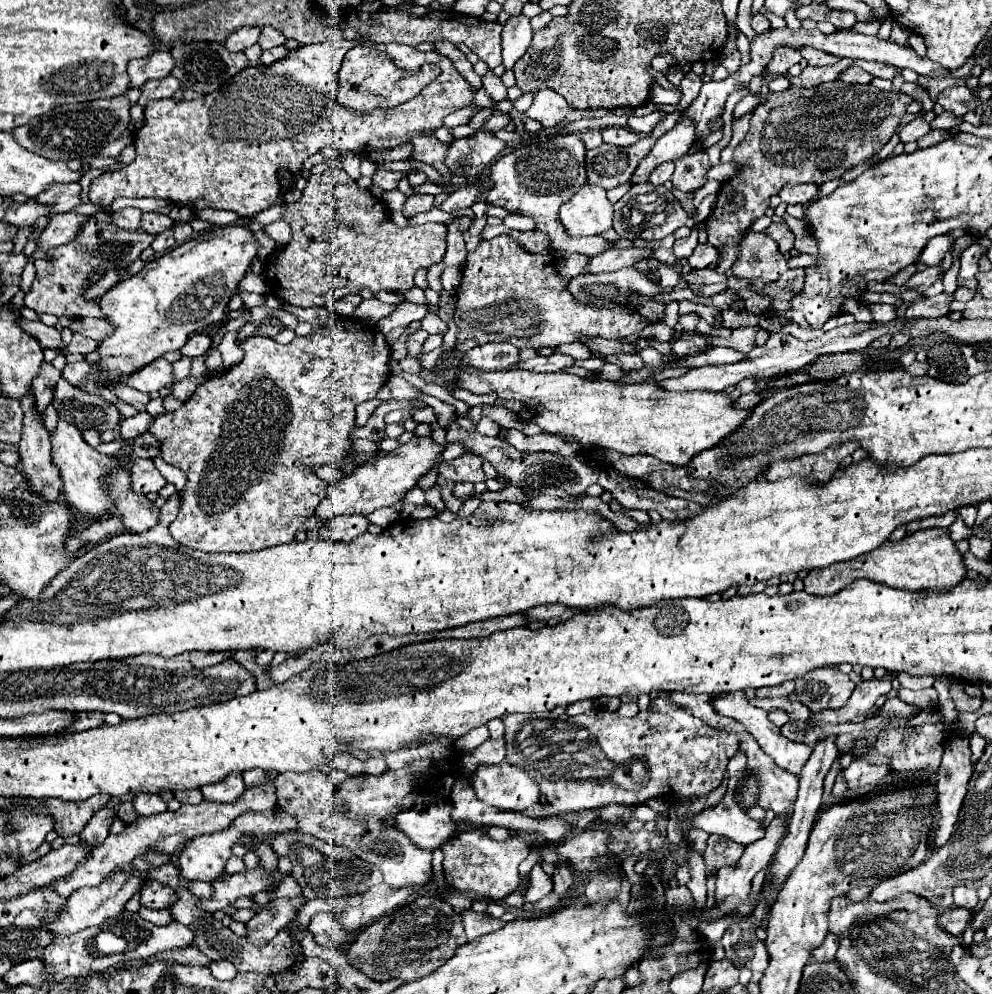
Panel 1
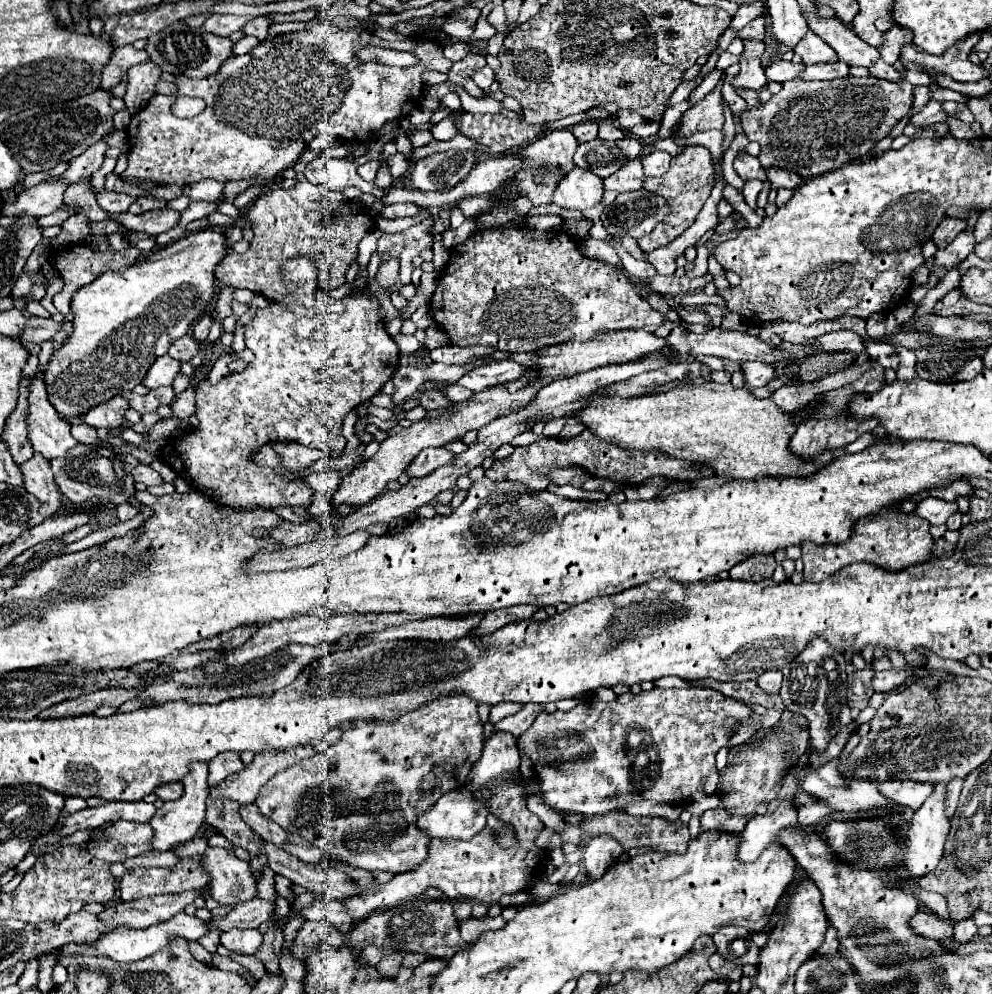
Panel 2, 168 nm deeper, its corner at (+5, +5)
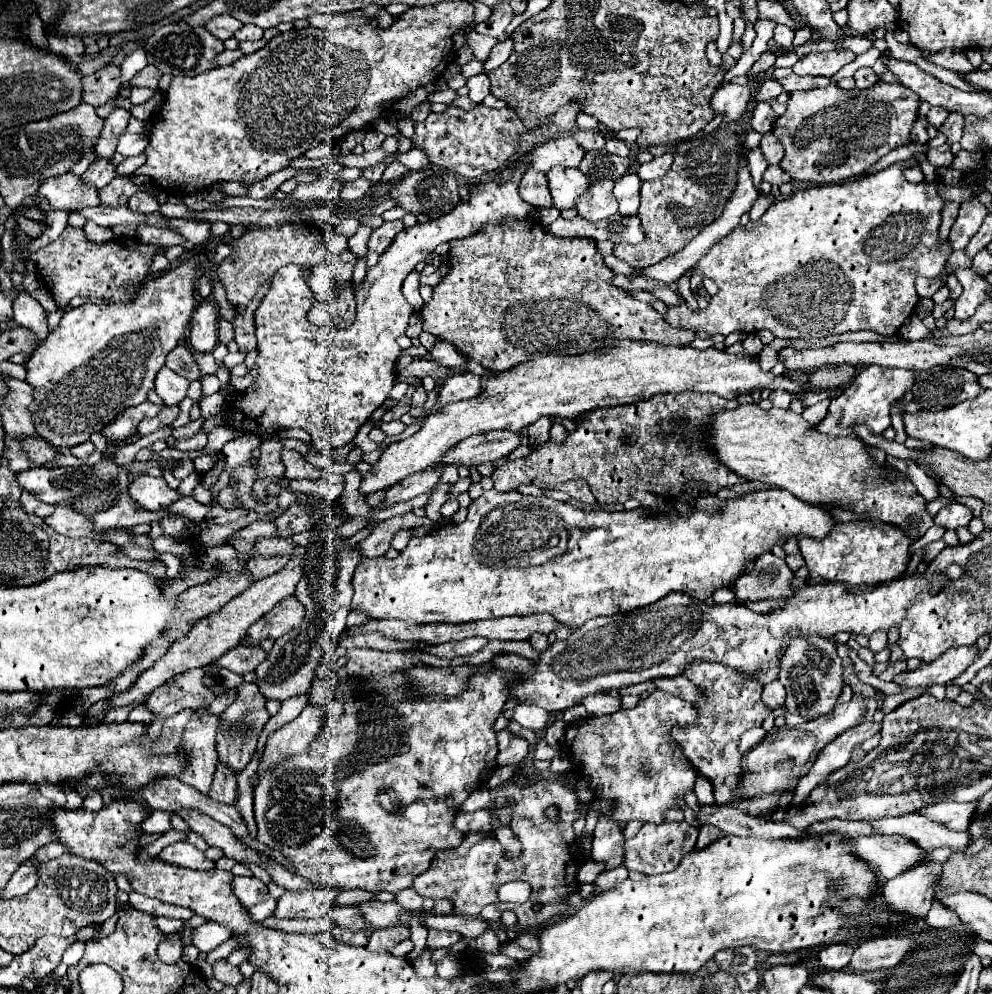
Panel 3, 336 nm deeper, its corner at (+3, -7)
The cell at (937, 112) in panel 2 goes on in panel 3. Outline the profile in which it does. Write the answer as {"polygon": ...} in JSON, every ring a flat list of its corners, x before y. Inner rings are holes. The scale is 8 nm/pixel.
{"polygon":[[952,112,944,122,944,128,940,128,940,132,946,134,948,144,954,144,962,138,962,128,964,128,964,116,958,112]]}

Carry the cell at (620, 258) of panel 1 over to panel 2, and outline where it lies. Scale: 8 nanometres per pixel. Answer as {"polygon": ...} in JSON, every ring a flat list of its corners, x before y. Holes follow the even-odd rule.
{"polygon":[[688,146,684,148,684,152,680,156,674,156,672,158,672,166,666,174,662,174,660,178,644,178,644,188,654,192,654,194,660,194,668,200,672,212,670,216,660,222,654,232,650,232,650,236,644,236,642,240,638,240,638,246,642,252,652,252,660,246,666,246,670,244,674,238,678,238,688,226,694,224,694,218,696,214,700,212,700,208,704,206,706,198,710,196,710,190,714,186,714,178,712,178,712,162,710,162,710,152,702,146]]}

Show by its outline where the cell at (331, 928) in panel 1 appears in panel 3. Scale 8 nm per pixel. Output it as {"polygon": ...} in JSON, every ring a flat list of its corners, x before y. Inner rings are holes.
{"polygon":[[336,906,330,914,338,926,342,928,350,928,350,930,360,930,366,926,364,922,364,914,360,912,358,906]]}

